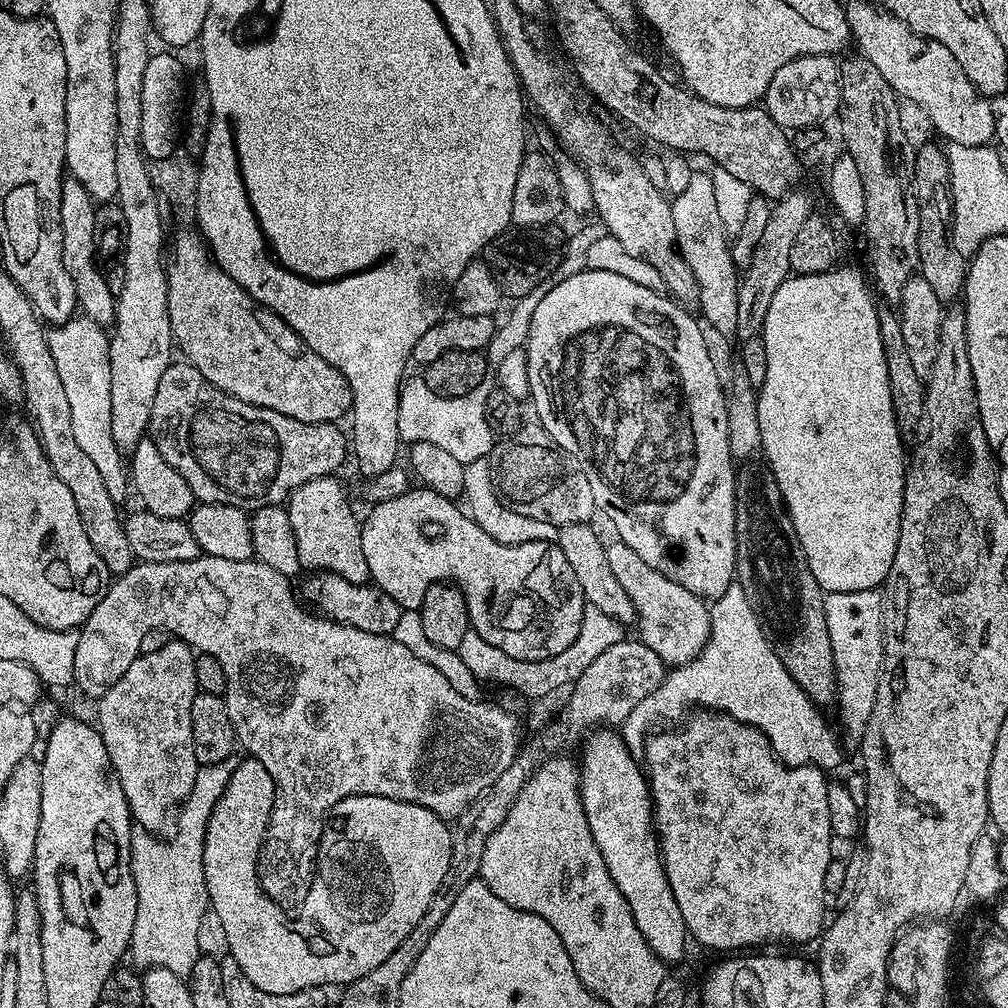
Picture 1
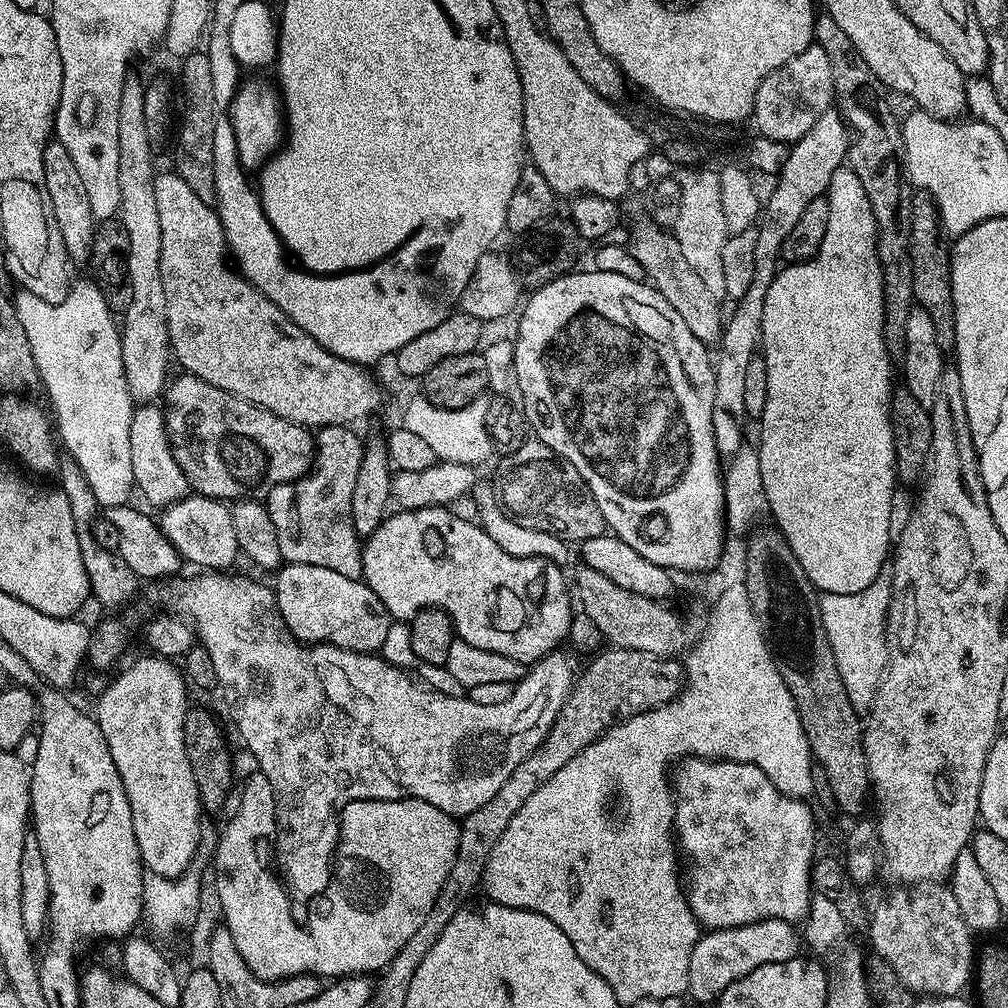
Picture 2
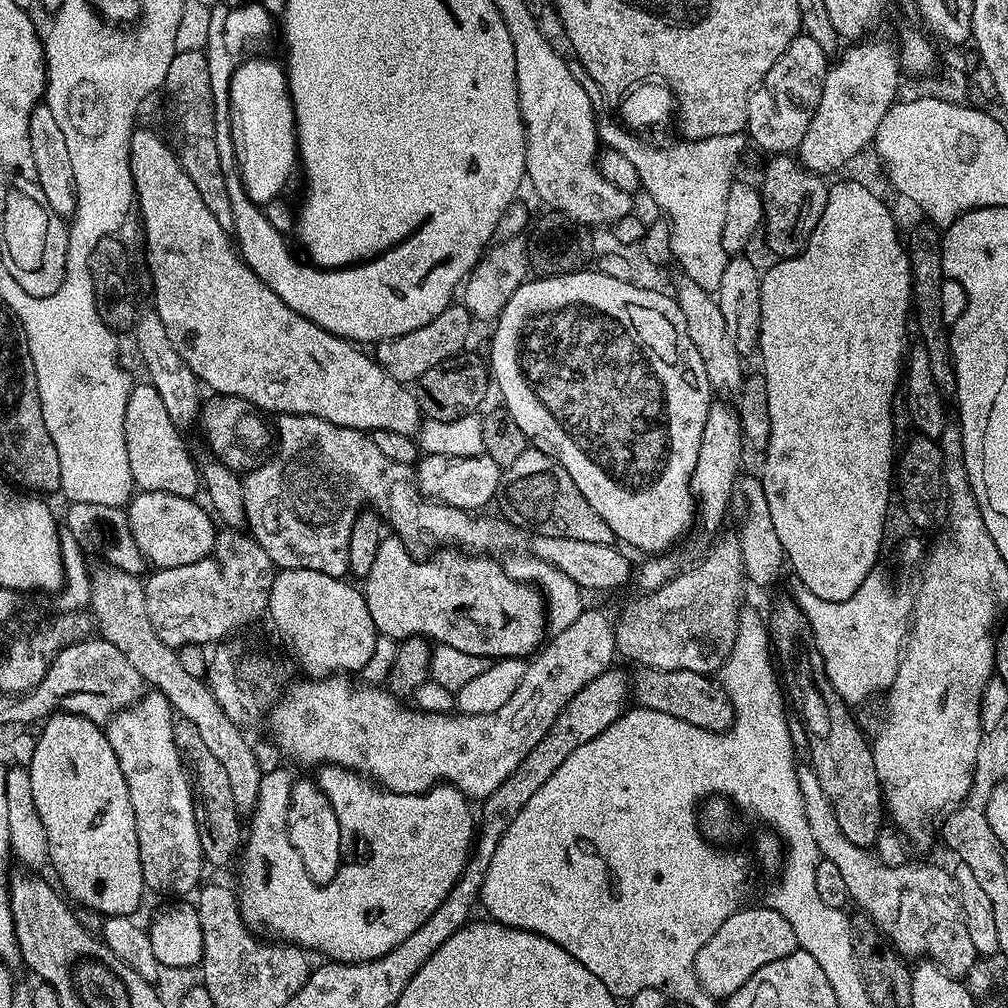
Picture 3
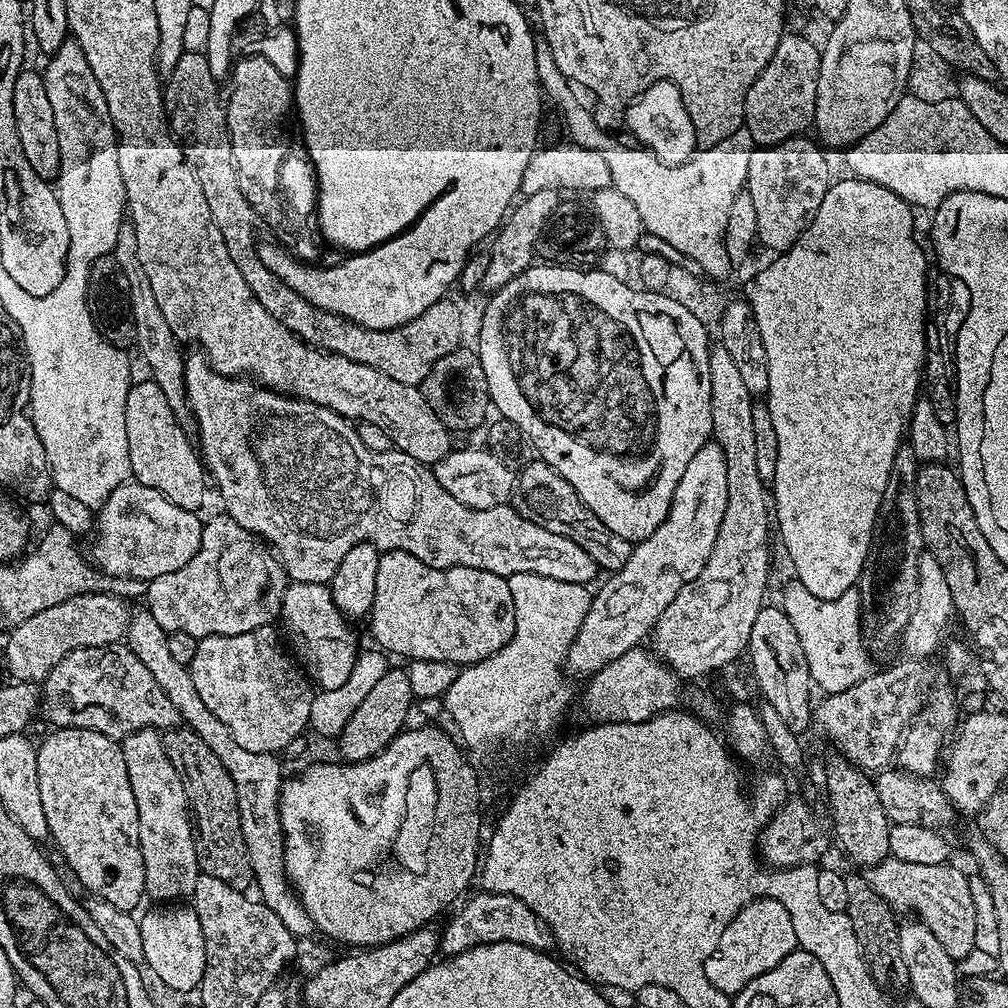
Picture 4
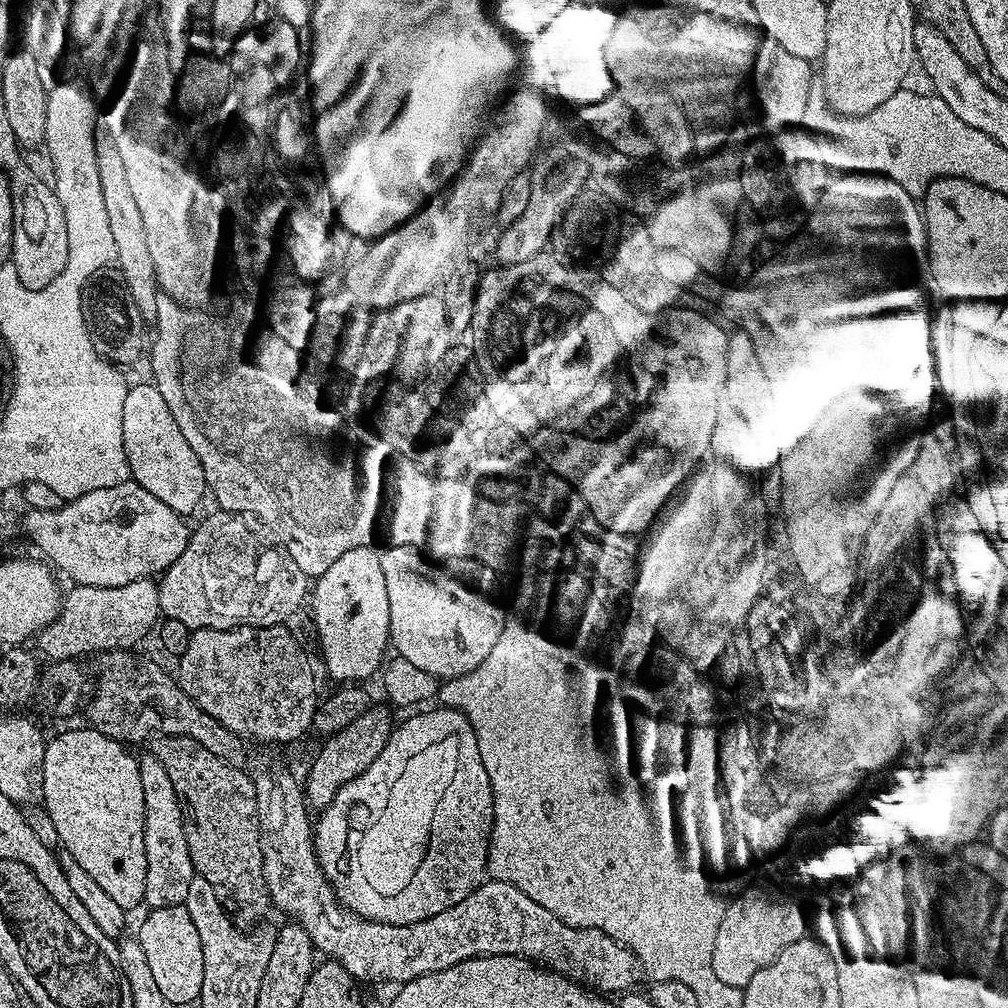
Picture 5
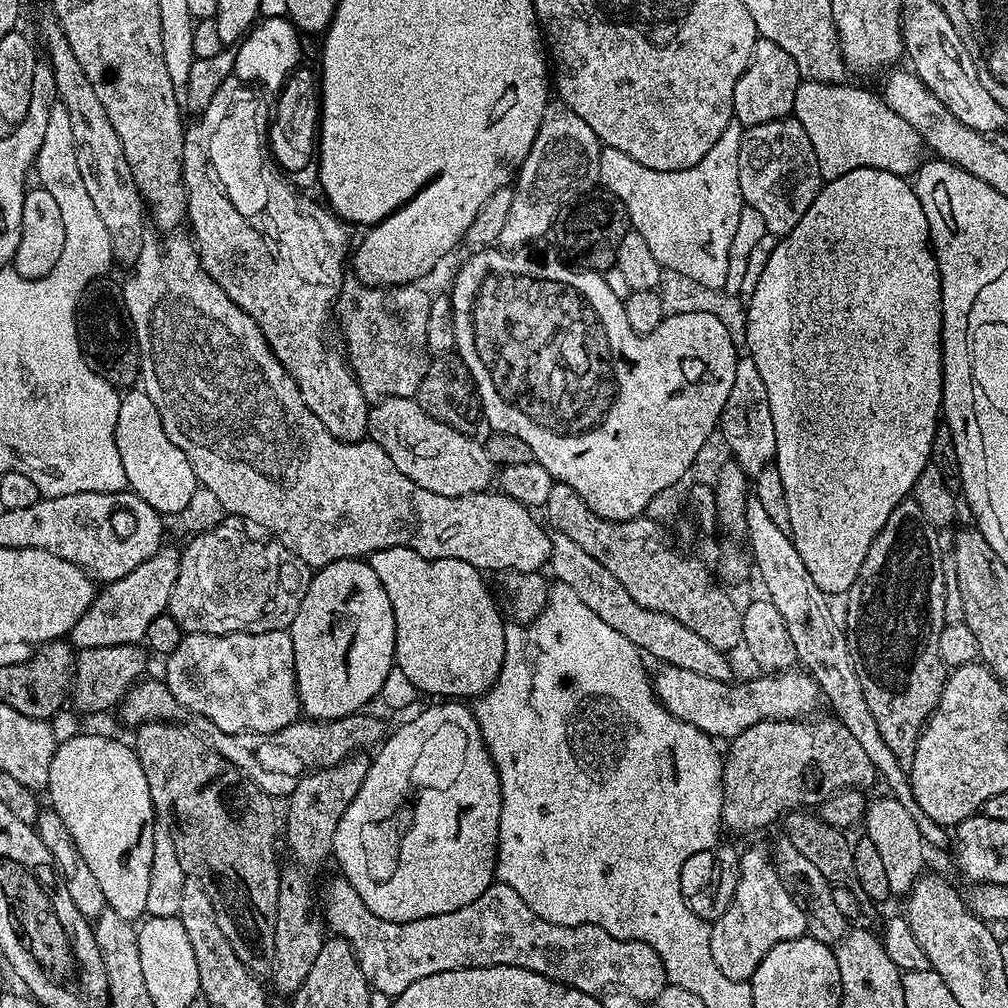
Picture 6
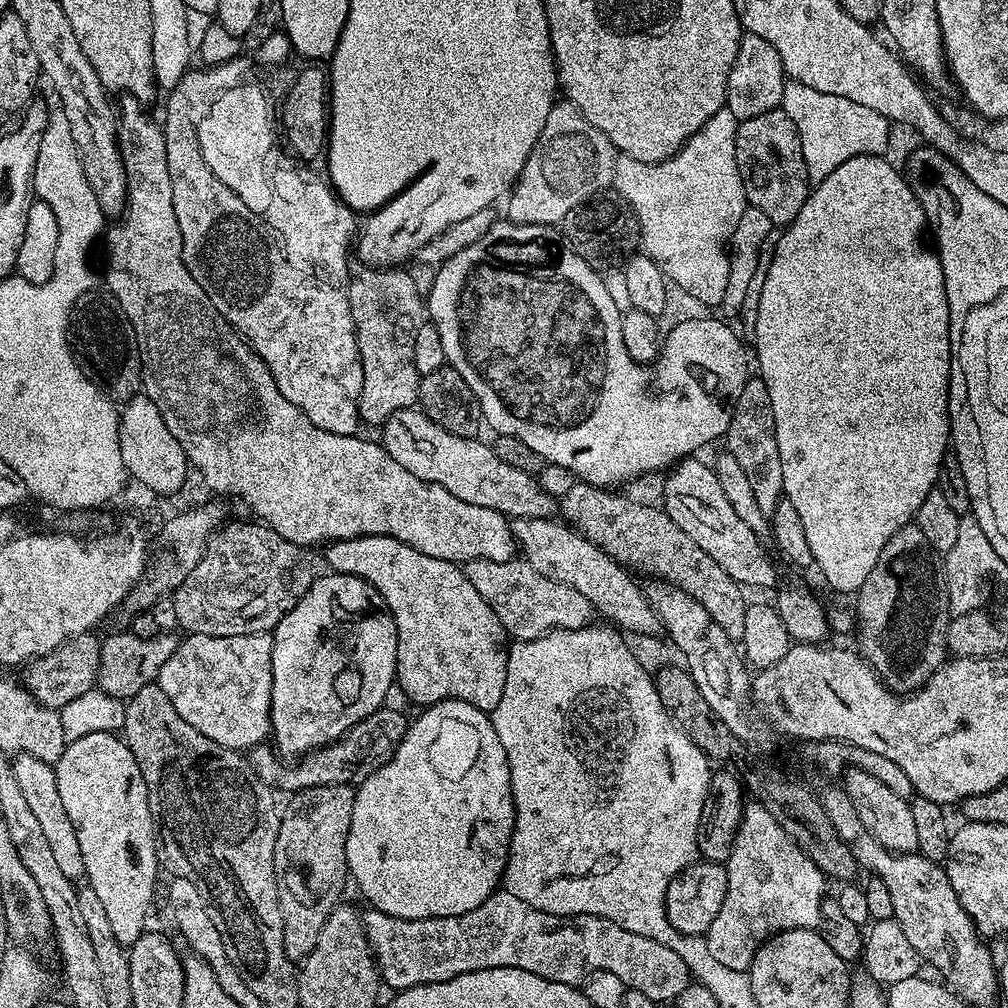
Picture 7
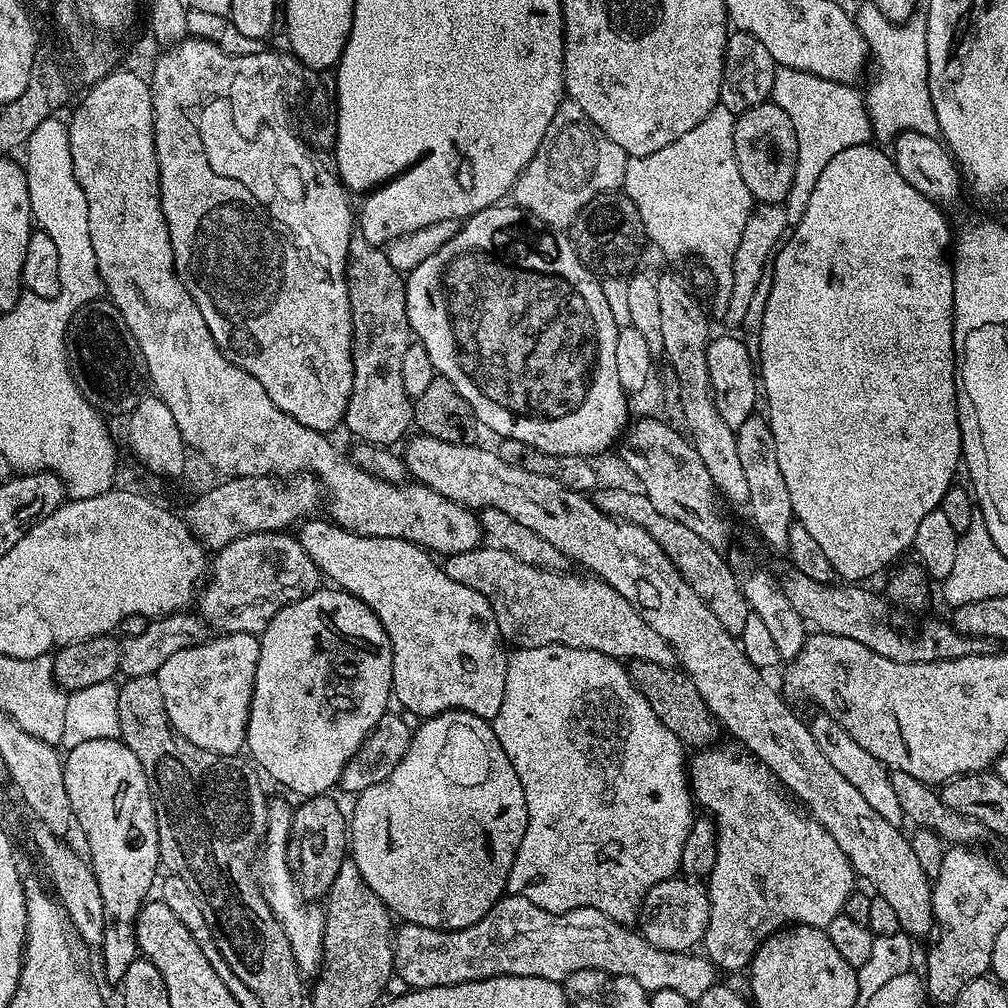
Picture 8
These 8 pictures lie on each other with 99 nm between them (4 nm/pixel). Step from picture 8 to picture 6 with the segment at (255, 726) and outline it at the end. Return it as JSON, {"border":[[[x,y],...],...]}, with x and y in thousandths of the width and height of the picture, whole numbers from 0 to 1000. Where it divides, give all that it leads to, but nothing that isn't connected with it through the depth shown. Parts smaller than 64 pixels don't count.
{"border":[[[364,555],[332,556],[316,564],[306,579],[288,626],[292,637],[294,684],[305,713],[334,714],[349,710],[364,703],[364,698],[376,691],[379,677],[383,677],[383,669],[387,669],[393,657],[393,618],[383,581],[375,577],[375,569],[371,569]]]}

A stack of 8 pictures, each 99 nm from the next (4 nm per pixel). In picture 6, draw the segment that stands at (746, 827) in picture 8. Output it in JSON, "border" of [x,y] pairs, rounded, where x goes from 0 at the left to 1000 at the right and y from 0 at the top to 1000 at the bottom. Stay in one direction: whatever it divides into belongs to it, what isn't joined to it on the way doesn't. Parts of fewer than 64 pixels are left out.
{"border":[[[761,840],[735,844],[734,870],[727,893],[712,912],[705,914],[704,946],[720,970],[745,973],[748,962],[777,933],[791,933],[801,926],[800,911],[792,903],[792,895],[784,891]]]}

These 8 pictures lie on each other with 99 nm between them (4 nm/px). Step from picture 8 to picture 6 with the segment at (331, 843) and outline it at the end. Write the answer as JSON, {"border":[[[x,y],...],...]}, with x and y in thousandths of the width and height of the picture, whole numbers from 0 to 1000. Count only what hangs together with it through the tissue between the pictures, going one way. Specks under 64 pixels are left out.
{"border":[[[354,748],[345,750],[337,758],[332,758],[326,762],[320,762],[314,766],[310,766],[307,770],[301,770],[296,776],[296,780],[292,783],[289,790],[285,791],[284,798],[286,798],[286,845],[290,848],[290,853],[294,856],[294,861],[283,860],[280,865],[280,872],[278,875],[278,882],[276,883],[276,907],[272,915],[272,950],[270,951],[270,961],[268,969],[274,975],[274,980],[279,984],[283,990],[289,989],[300,978],[300,974],[304,974],[304,966],[308,966],[308,958],[312,958],[312,950],[315,950],[315,942],[319,942],[323,932],[323,918],[318,902],[315,900],[315,881],[310,878],[310,865],[313,865],[320,859],[324,853],[329,849],[329,836],[331,835],[331,823],[335,823],[335,815],[339,812],[339,808],[343,804],[343,800],[347,800],[347,796],[351,796],[351,792],[355,788],[355,784],[359,784],[359,776],[363,772],[363,768],[369,759],[369,750],[365,748]]]}

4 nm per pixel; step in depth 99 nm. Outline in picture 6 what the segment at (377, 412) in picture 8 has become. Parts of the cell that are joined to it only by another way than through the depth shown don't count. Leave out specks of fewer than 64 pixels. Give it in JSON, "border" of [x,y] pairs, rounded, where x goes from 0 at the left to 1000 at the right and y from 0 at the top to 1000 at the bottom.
{"border":[[[351,272],[342,273],[337,293],[331,299],[331,313],[335,321],[337,317],[337,329],[341,332],[339,348],[345,364],[366,399],[385,397],[388,393],[412,394],[427,360],[423,343],[423,319],[427,315],[428,303],[429,295],[413,280],[370,284],[359,281]]]}

